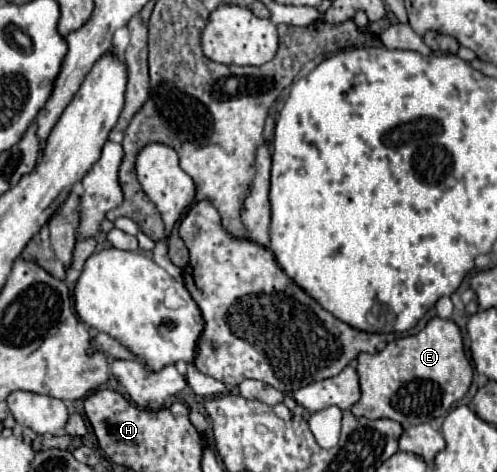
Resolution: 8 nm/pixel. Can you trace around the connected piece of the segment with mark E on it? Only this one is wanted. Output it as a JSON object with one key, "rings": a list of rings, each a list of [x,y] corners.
{"rings":[[[433,317],[417,335],[391,341],[383,351],[357,357],[361,399],[351,407],[355,417],[393,419],[405,429],[445,415],[471,387],[473,367],[463,351],[461,331],[451,319]]]}

